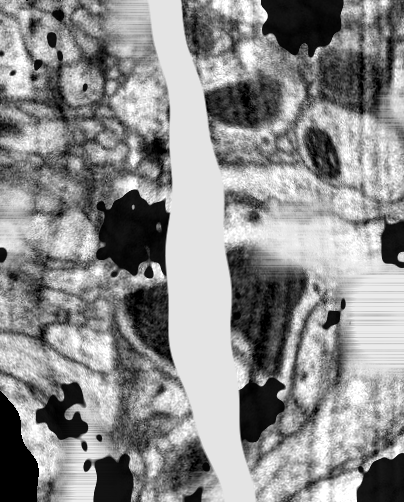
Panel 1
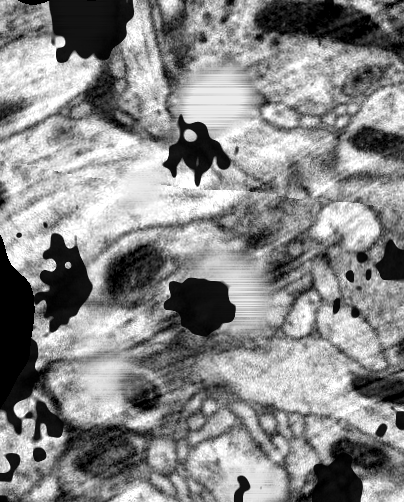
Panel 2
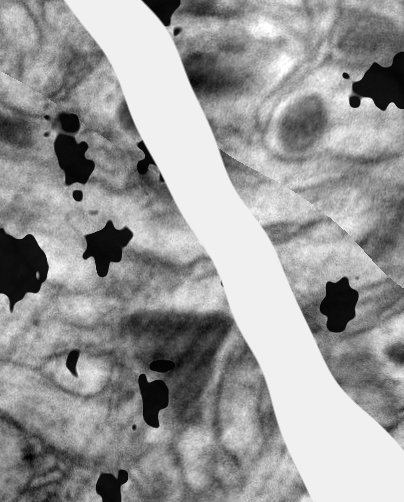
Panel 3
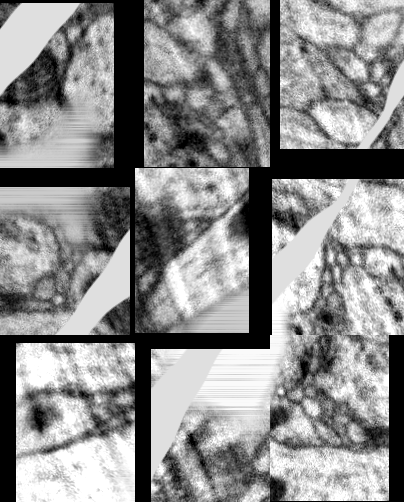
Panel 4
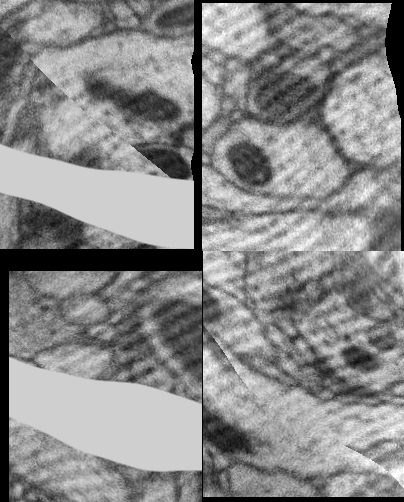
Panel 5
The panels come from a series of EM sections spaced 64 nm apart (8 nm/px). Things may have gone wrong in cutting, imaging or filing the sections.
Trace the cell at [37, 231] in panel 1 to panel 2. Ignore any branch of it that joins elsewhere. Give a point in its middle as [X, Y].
[348, 331]

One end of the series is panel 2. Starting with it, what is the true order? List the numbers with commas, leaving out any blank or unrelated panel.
2, 4, 5, 3, 1

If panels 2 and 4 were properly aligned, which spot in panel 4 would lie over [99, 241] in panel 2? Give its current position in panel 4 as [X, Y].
[85, 447]

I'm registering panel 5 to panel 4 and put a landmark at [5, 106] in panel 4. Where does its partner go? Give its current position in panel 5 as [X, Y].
[267, 129]

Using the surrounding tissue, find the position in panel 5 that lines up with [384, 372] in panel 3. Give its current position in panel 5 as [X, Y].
[106, 148]

